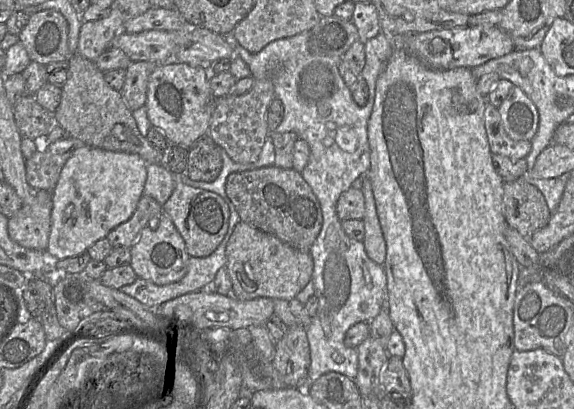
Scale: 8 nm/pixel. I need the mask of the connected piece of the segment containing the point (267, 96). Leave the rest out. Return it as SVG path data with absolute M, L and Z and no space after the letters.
M255 79L252 89L246 94L227 94L215 98L207 135L217 146L224 149L233 161L256 162L271 133L267 123L267 113L275 98L274 85L269 79Z

